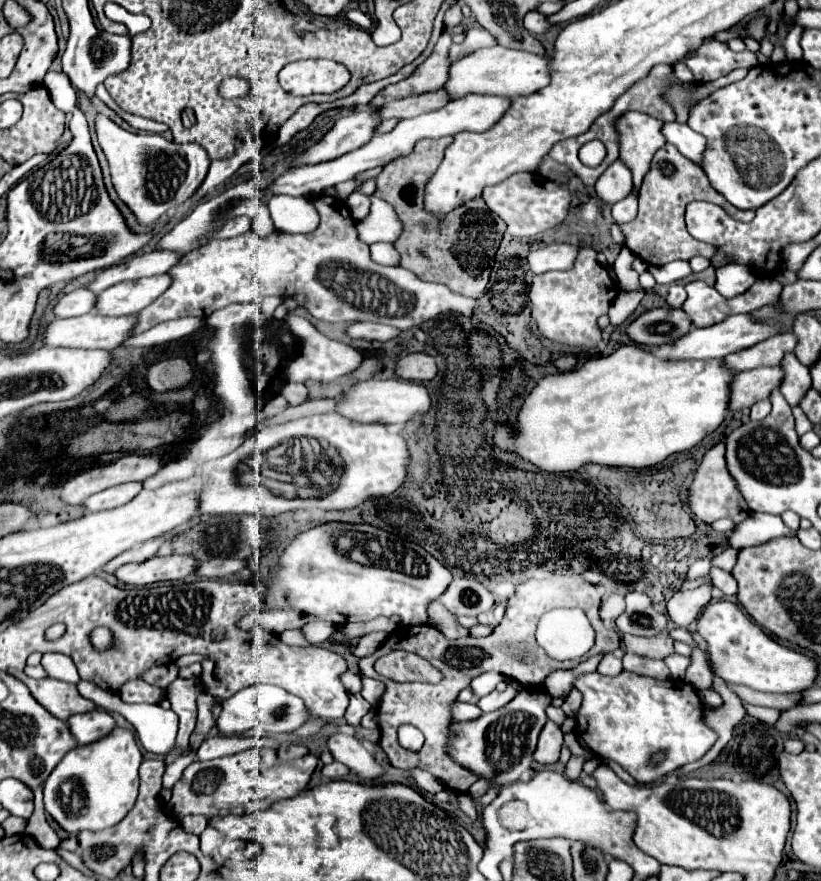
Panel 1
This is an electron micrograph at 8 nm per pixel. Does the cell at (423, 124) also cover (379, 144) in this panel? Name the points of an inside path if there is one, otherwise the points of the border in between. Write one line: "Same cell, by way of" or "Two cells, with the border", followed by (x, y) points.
Same cell, by way of (401, 137)

